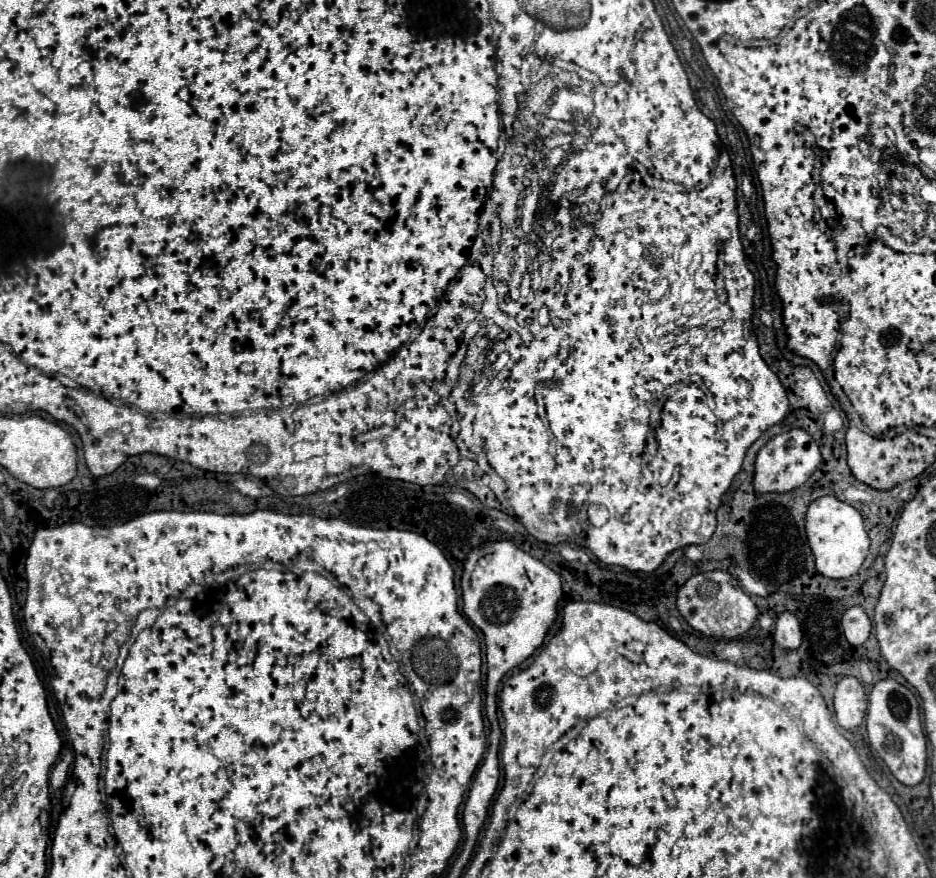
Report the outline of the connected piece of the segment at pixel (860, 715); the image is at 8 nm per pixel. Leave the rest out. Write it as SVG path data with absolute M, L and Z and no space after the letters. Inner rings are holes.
M842 677L834 691L836 721L844 729L856 729L864 721L868 701L862 683L856 677Z

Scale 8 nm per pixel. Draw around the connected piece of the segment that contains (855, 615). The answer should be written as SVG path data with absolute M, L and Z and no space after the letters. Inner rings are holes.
M850 607L842 617L842 629L850 645L862 645L870 635L870 619L862 607Z

